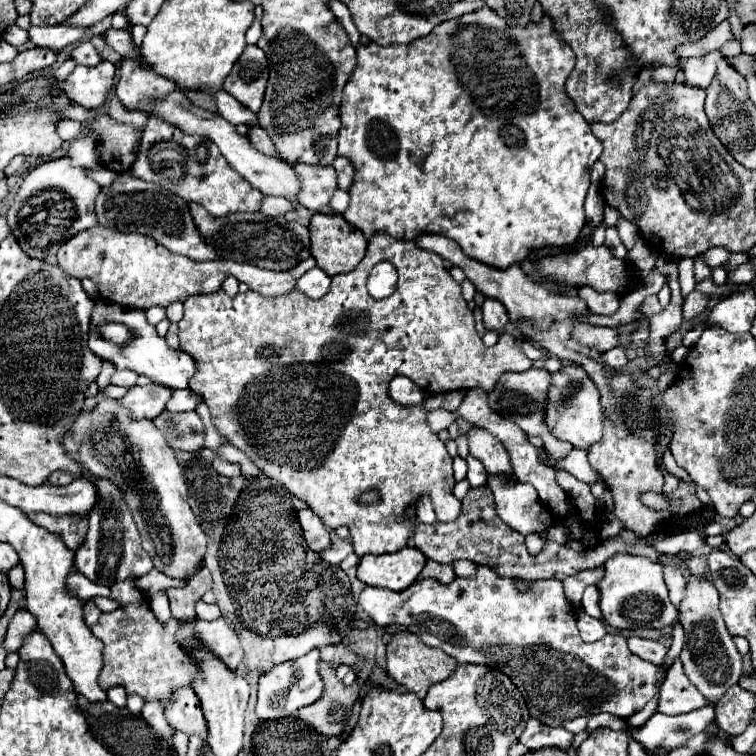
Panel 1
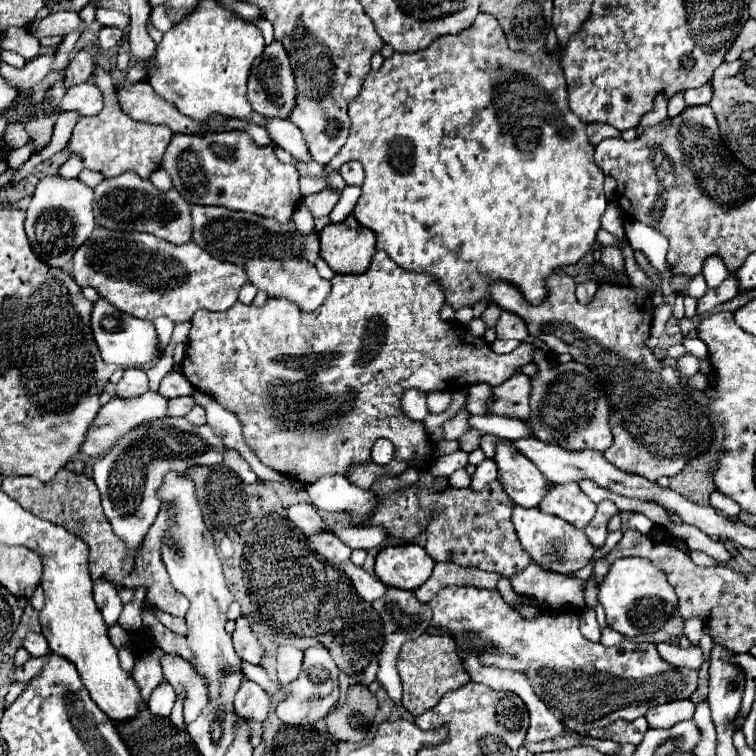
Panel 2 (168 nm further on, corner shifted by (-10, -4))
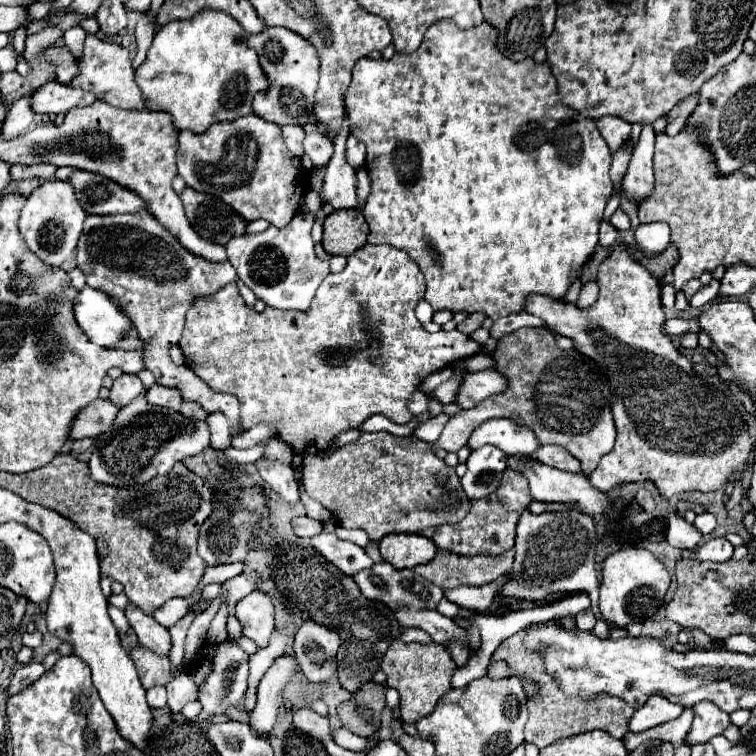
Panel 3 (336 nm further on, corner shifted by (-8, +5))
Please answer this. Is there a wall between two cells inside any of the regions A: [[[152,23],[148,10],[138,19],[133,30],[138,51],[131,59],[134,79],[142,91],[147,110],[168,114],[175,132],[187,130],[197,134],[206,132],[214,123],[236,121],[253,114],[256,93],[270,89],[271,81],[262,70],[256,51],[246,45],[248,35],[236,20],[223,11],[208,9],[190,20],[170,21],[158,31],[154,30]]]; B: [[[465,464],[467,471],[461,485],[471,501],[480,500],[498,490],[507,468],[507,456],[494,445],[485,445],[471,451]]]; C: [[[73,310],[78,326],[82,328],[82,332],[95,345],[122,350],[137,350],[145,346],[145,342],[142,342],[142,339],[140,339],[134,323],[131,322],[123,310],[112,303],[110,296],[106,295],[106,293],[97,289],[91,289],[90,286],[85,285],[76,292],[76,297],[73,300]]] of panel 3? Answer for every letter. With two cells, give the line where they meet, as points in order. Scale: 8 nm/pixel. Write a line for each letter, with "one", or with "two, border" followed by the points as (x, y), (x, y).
A: two, border (157, 31), (153, 36), (143, 61), (134, 69)
B: one
C: two, border (131, 322), (128, 331), (108, 347)

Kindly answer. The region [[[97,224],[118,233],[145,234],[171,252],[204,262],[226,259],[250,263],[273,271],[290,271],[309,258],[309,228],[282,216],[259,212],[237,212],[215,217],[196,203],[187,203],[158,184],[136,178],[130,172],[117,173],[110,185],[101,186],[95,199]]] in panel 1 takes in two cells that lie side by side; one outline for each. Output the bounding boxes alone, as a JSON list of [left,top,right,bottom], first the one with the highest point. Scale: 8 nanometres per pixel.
[[95,172,219,262],[189,203,311,271]]

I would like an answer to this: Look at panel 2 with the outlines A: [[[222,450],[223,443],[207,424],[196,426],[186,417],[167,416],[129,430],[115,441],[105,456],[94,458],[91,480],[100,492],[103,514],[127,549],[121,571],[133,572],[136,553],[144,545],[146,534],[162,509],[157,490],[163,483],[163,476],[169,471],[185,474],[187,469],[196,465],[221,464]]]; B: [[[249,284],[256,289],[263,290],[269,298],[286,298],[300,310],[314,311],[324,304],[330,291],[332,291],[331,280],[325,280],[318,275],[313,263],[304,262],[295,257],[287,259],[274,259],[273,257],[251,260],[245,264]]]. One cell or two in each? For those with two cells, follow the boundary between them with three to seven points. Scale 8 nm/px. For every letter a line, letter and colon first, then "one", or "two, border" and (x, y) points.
A: one
B: one

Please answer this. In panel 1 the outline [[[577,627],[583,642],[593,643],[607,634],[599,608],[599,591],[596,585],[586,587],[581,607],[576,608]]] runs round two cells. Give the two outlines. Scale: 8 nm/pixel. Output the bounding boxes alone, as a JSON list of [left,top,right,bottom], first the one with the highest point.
[[581,585,603,619],[576,607,607,643]]

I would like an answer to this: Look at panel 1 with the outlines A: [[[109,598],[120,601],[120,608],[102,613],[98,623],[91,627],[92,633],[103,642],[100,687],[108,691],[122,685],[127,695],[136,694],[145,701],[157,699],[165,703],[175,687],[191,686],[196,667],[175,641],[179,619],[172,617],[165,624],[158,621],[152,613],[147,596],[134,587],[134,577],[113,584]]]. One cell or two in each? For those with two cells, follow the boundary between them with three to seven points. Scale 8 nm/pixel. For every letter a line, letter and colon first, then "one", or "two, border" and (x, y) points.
A: one

